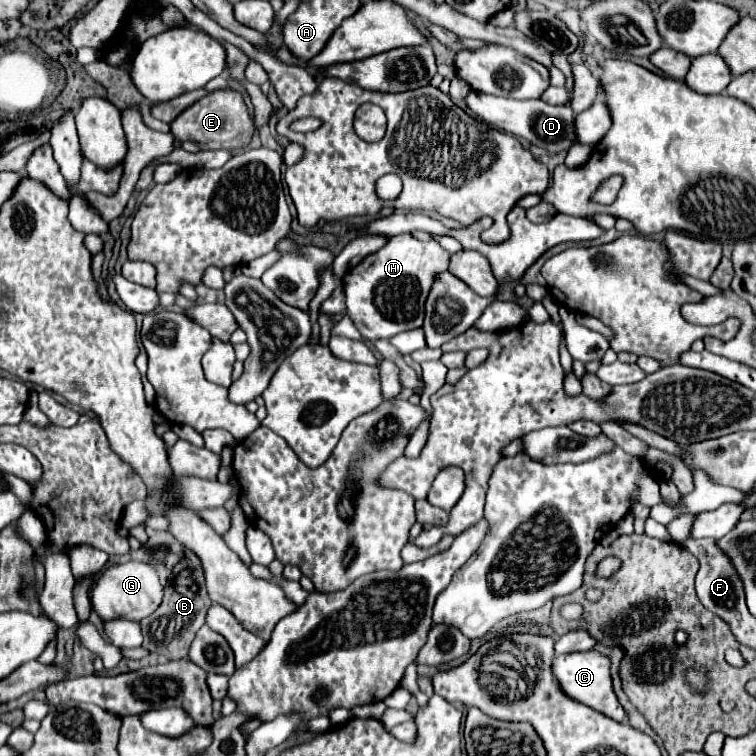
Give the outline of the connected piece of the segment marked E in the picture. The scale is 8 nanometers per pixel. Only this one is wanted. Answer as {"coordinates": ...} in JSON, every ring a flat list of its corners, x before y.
{"coordinates":[[216,89,202,97,202,101,196,101,190,105,190,109,184,109,176,117,176,121,170,123,170,131,180,141,194,141,204,151,214,149,242,149,250,143,254,125,248,115,244,97,234,89]]}

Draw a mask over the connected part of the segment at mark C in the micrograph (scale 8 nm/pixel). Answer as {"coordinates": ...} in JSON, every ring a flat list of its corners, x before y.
{"coordinates":[[588,651,588,653,566,653,554,659,554,675,558,683,562,685,564,693,574,697,576,701,604,713,606,717,618,721,618,723,628,723,628,715,624,707,620,705,614,687,612,687,612,677,610,677,610,657,598,653,598,651]]}

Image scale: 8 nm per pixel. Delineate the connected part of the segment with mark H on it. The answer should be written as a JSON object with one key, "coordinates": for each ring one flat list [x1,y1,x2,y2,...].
{"coordinates":[[410,233,388,237,386,245,348,269,342,285,346,293,348,315,362,337,370,341,394,337,402,331,418,329,424,321,424,301,438,273,446,271,450,253,436,239,418,241]]}

